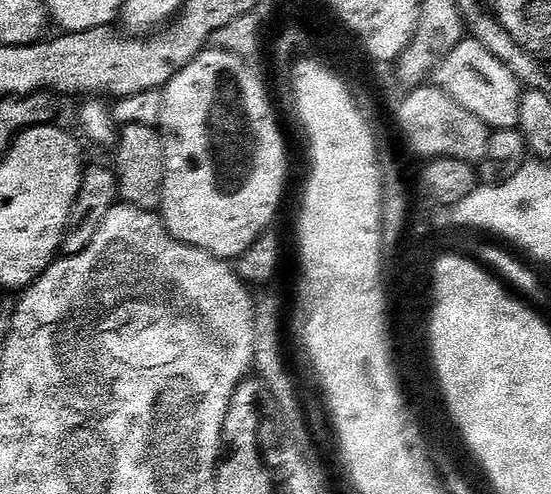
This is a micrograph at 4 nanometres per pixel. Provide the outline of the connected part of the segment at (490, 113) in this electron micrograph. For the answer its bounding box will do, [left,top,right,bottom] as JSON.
[432,39,523,130]

